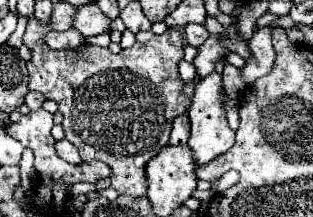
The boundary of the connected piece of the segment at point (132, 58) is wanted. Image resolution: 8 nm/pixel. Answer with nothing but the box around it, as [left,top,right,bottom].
[23,16,189,196]

